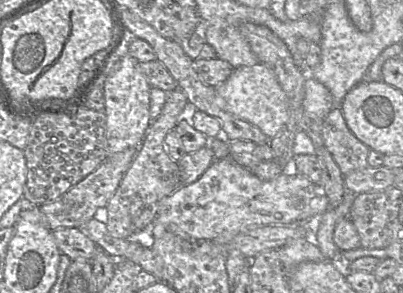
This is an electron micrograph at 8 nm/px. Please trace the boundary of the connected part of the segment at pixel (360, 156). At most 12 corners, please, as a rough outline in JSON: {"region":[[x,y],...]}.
{"region":[[339,107],[322,138],[344,176],[368,167],[371,149],[351,132]]}

